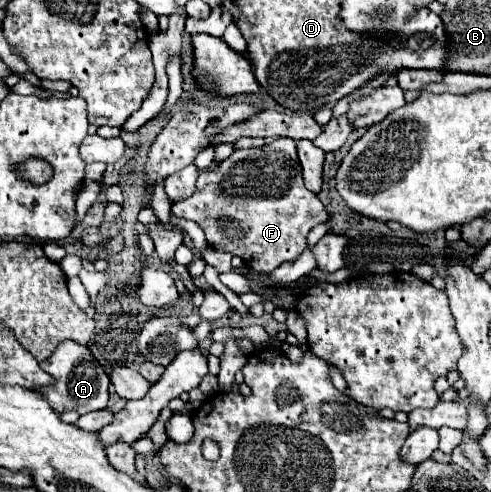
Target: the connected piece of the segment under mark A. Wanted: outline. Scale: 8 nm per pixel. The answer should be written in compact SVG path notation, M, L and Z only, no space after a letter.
M63 342L57 352L47 358L45 362L39 364L47 374L53 376L55 384L49 386L41 386L39 392L43 394L43 398L47 398L49 406L53 406L55 412L65 412L65 410L75 410L81 416L95 412L95 410L103 410L107 408L107 400L109 400L109 376L105 374L105 370L93 360L91 352L87 346L81 346L77 342Z

